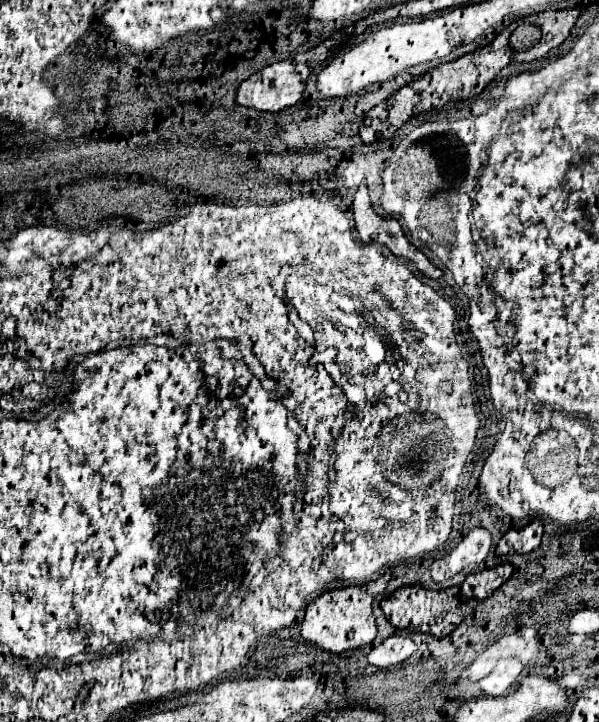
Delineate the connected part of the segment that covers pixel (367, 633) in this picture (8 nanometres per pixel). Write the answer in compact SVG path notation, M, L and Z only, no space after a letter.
M346 586L324 592L306 606L306 616L300 632L304 640L310 640L312 644L336 654L370 644L372 638L376 636L372 594L368 594L364 586Z

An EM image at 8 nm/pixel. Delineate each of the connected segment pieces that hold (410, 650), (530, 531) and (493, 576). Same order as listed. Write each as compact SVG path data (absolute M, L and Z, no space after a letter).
M390 636L386 638L380 646L372 648L372 652L368 654L368 662L376 668L388 668L394 664L404 662L406 658L410 658L416 650L416 644L410 636Z
M538 519L531 521L526 527L518 530L519 533L519 546L514 547L518 554L526 554L536 549L540 544L544 535L544 525Z
M498 564L494 568L468 574L466 580L460 586L462 600L484 600L488 598L496 588L500 588L512 574L512 564Z

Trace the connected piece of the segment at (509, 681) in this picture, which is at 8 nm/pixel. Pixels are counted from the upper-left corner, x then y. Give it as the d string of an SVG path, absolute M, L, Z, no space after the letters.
M512 658L498 664L494 672L482 678L478 684L488 696L504 696L504 692L510 692L512 684L518 680L522 670L521 662Z

